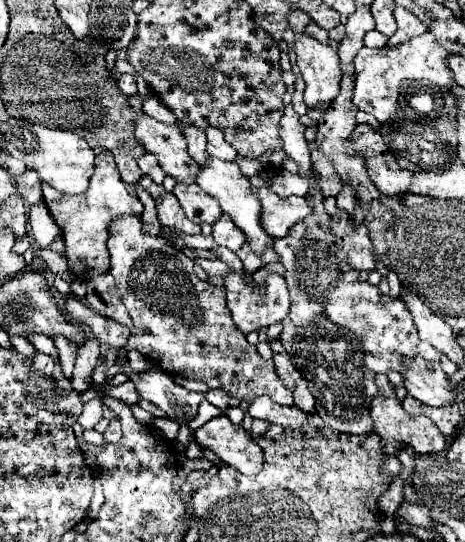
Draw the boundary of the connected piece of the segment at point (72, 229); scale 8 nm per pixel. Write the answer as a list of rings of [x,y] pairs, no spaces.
[[[106,151],[102,157],[96,157],[96,171],[90,179],[88,191],[82,195],[64,195],[58,193],[56,189],[48,187],[46,183],[42,185],[44,191],[44,203],[50,209],[50,215],[54,217],[56,225],[62,229],[62,239],[66,245],[66,259],[70,269],[78,275],[80,281],[94,279],[96,275],[102,275],[110,269],[110,255],[106,249],[106,227],[116,215],[140,215],[144,211],[142,203],[130,193],[128,185],[122,183],[120,173],[116,169],[116,163],[112,155]]]

